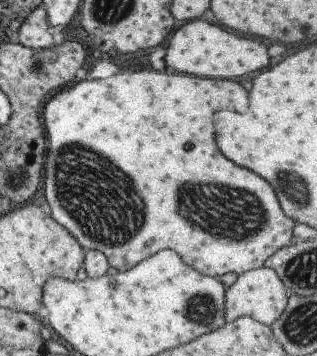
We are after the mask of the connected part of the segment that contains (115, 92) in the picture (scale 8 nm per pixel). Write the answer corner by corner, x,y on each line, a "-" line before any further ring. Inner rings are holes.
122,70
110,78
104,80
80,80
58,89
46,102
41,110
41,124
45,134
46,158
44,158
44,198
50,206
52,218
62,224
82,248
86,250
98,250
106,256
108,266
114,266
116,270
124,272
138,264
138,260
144,260
152,256
154,252
162,248
174,250
182,262
194,270
198,270
204,276
222,276
226,272
242,274
264,266
266,259
277,250
290,244
292,227
295,225
288,218
280,206
278,200
268,186
266,180
260,176
238,168
236,164
228,162
214,144
214,132
212,132
212,114
220,108
234,108
240,106
236,113
246,114
247,101
246,90
234,82
234,80
212,80
212,78
196,78
188,74
166,74
166,72
152,72
152,70

